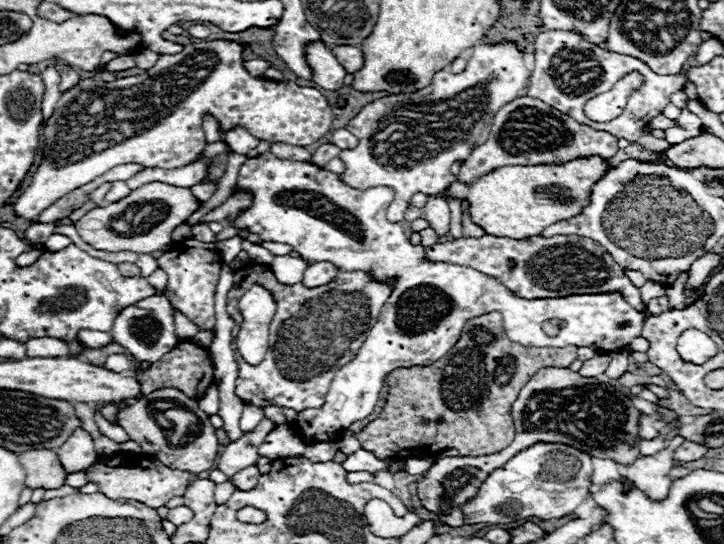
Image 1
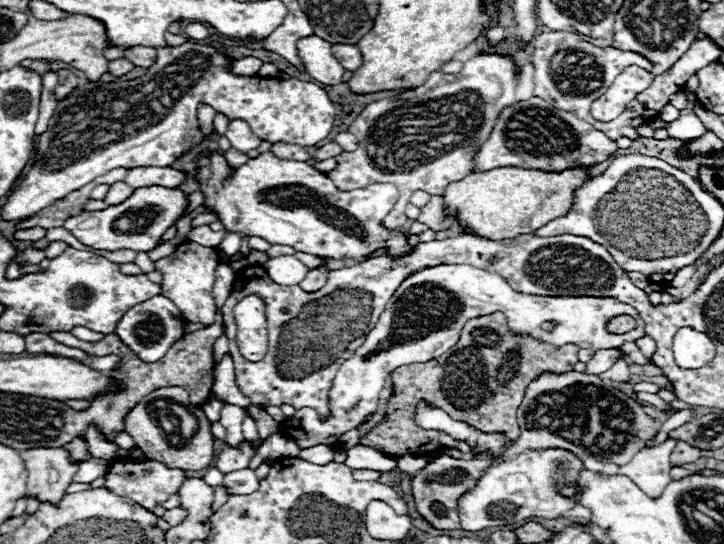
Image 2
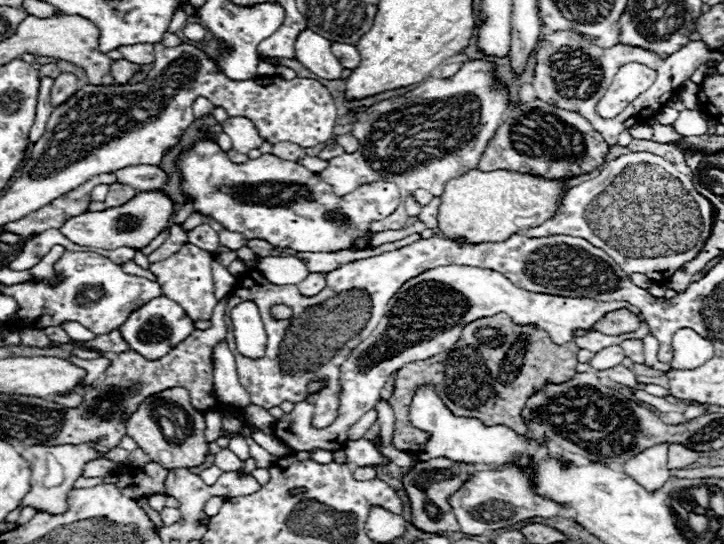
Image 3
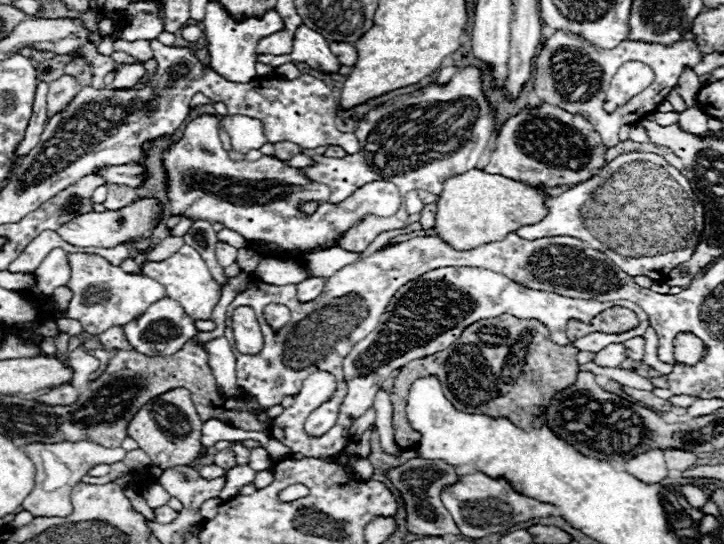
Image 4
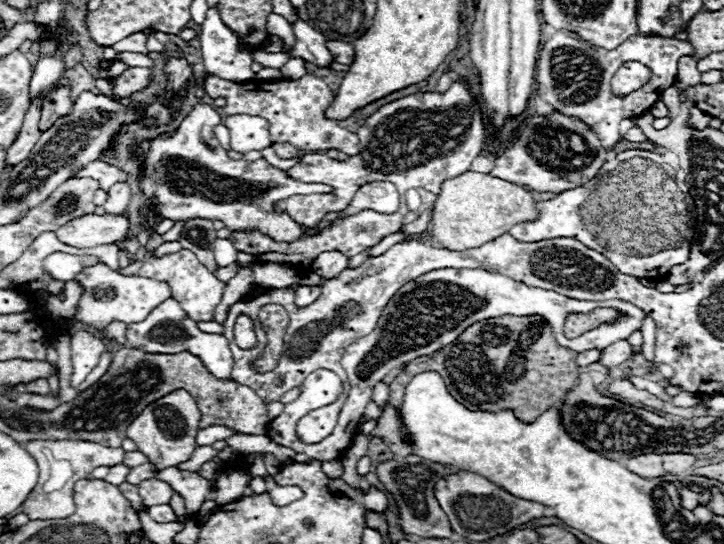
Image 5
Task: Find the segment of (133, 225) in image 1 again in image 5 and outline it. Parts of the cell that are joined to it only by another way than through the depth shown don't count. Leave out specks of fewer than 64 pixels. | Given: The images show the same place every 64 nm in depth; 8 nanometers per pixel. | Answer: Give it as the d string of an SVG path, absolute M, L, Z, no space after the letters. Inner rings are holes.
M88 214L76 220L70 220L56 230L60 242L74 248L92 248L100 244L114 244L128 234L126 216L112 214Z

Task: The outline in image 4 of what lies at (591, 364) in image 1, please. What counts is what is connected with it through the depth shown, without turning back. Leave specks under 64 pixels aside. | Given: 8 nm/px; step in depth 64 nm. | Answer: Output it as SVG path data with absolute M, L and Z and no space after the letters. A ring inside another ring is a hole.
M610 344L608 348L596 354L596 364L602 368L618 368L626 360L626 346L624 344Z

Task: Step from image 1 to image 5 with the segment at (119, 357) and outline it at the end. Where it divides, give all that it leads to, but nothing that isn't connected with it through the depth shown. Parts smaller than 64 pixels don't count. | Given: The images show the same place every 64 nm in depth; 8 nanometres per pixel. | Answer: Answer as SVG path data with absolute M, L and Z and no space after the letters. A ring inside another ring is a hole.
M70 330L70 346L72 346L72 388L80 386L84 382L84 378L96 368L100 354L108 352L108 346L104 340L94 338L90 332L86 330Z

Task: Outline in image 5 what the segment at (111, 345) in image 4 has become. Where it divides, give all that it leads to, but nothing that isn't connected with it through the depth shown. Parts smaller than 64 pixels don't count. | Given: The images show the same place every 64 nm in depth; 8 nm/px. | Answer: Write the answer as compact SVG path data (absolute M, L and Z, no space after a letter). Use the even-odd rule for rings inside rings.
M110 322L110 326L106 328L106 338L110 338L110 340L116 340L116 342L120 342L120 344L126 344L126 324L124 322Z

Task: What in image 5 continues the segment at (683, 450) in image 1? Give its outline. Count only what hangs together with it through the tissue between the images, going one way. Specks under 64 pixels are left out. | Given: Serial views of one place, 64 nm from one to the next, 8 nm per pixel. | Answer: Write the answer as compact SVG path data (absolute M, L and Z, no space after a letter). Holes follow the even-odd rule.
M664 454L662 460L664 460L664 470L666 472L684 474L694 466L696 456L692 456L692 454Z

